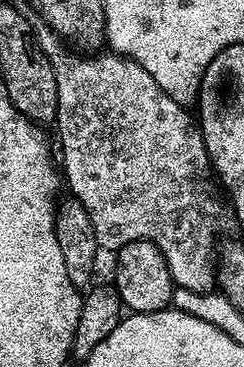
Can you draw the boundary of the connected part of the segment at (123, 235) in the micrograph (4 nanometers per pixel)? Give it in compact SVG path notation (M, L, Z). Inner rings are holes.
M42 21L34 27L34 40L39 49L46 54L52 65L52 73L56 77L58 86L58 114L56 116L56 128L58 127L58 143L62 146L62 159L60 155L60 167L64 172L64 179L70 182L69 194L80 201L80 205L88 213L92 221L94 239L103 252L117 253L121 247L132 241L147 239L152 241L164 253L164 261L168 261L168 269L174 278L175 287L192 289L193 291L209 291L216 283L216 246L214 238L218 235L218 222L222 219L222 203L218 200L219 184L212 174L212 164L206 146L202 140L202 133L199 124L189 115L183 104L177 103L172 96L164 93L152 77L142 68L135 59L122 55L94 55L98 53L78 53L73 55L69 51L61 35L57 35L49 23Z

